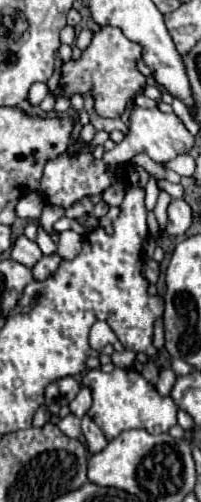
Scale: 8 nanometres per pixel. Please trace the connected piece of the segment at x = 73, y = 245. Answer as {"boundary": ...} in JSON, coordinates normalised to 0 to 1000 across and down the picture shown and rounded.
{"boundary":[[[333,458],[333,462],[303,462],[294,466],[294,482],[284,482],[284,506],[303,514],[373,514],[403,498],[403,482],[413,482],[413,470],[363,462],[363,458]]]}

